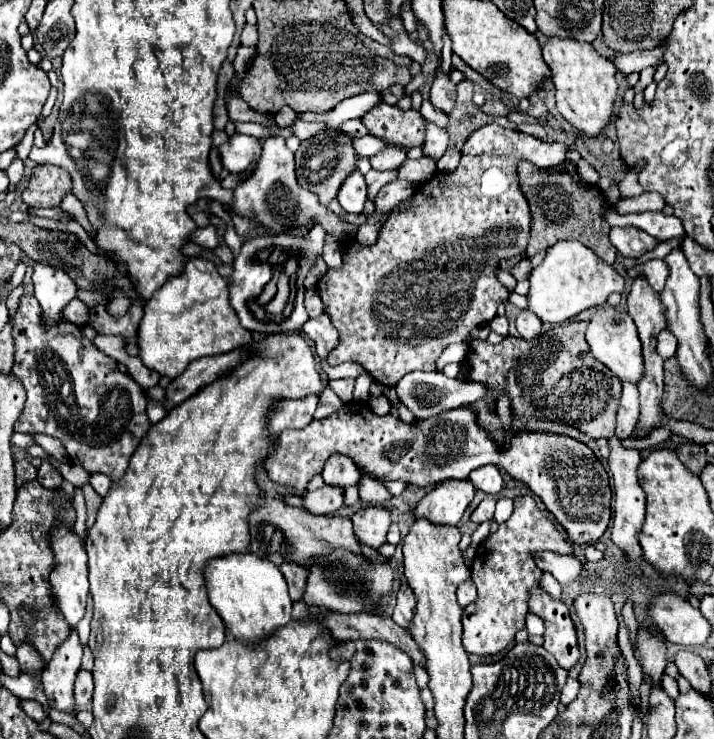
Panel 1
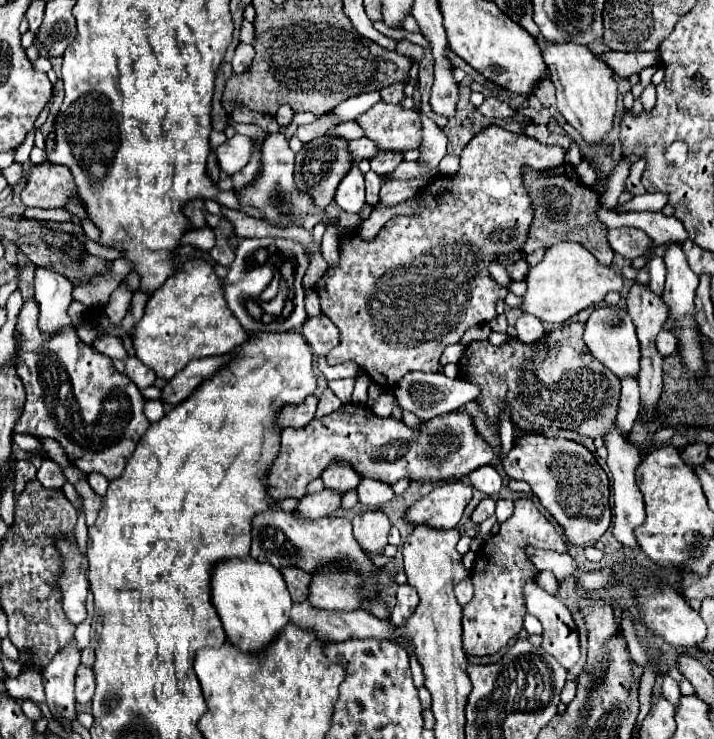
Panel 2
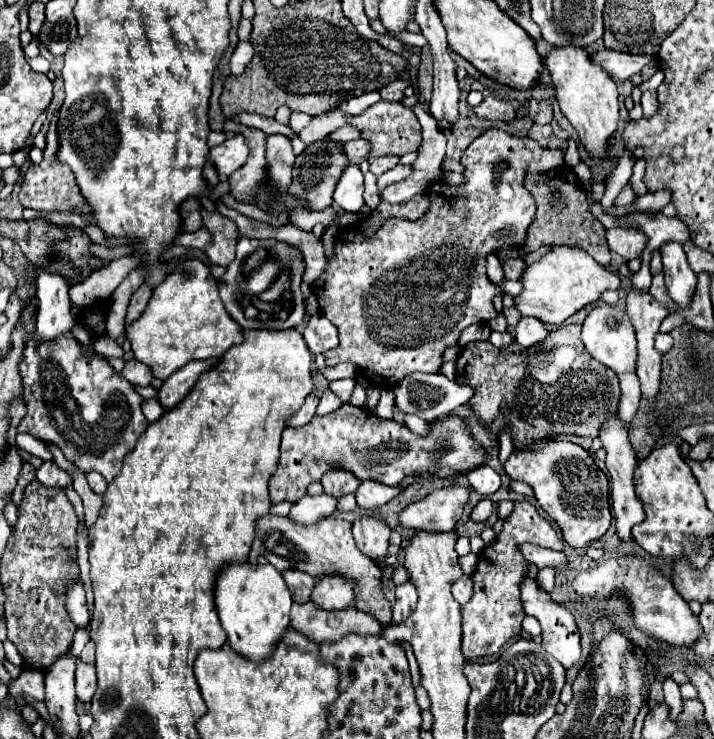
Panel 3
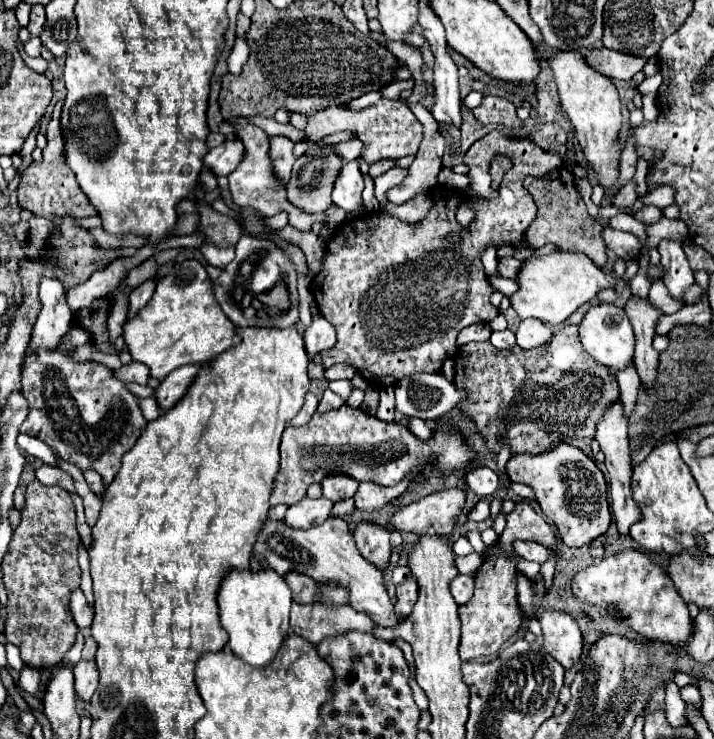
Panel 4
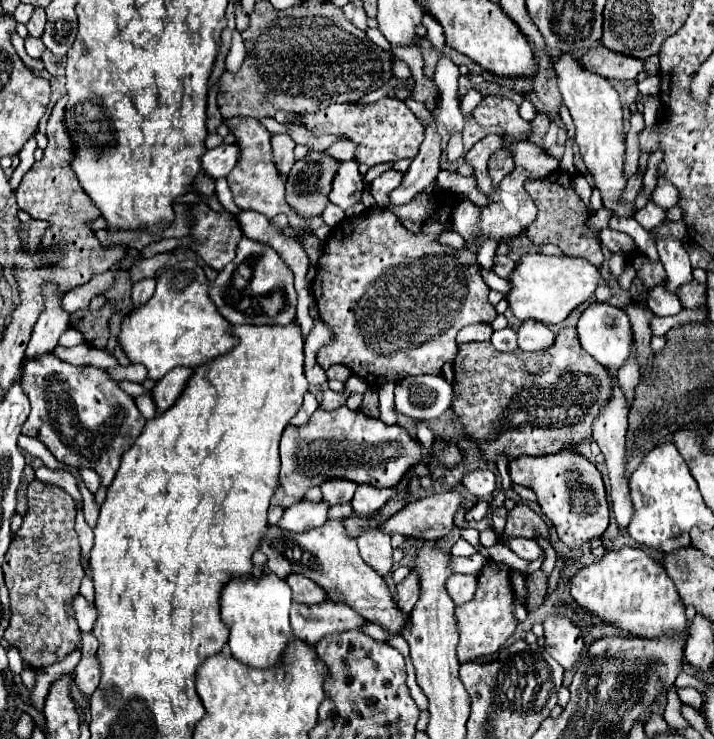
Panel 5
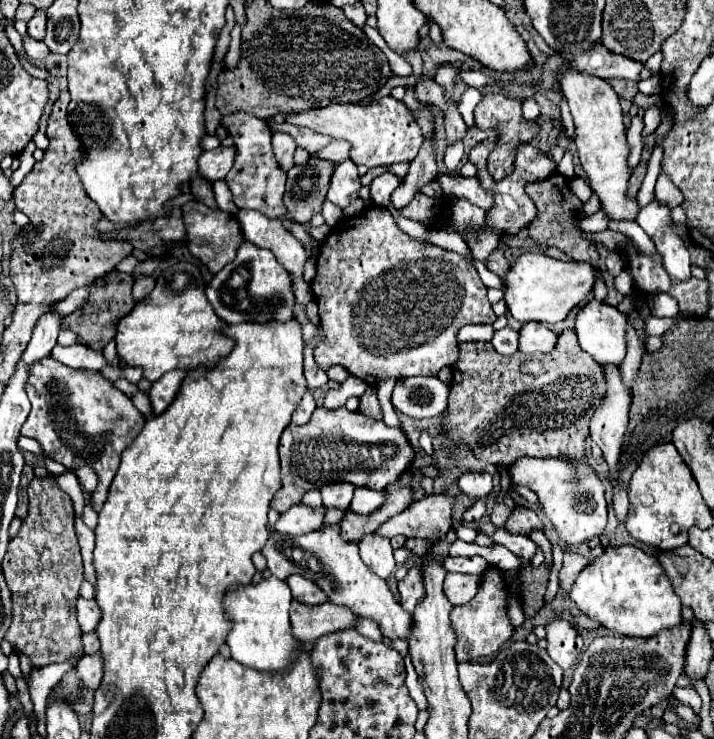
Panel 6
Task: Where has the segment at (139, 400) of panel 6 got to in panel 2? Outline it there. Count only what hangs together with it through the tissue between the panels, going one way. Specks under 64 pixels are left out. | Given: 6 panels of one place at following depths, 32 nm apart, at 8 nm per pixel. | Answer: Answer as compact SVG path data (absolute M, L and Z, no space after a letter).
M148 400L144 404L144 414L150 422L158 422L162 416L164 416L164 406L160 400Z

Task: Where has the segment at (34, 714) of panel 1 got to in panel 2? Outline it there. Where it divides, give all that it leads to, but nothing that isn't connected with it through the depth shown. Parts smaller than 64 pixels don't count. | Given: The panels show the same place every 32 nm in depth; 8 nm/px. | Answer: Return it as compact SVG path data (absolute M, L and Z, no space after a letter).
M26 700L26 702L22 704L22 712L24 712L26 718L32 720L32 722L36 722L36 720L42 718L42 712L40 712L38 704L36 704L36 702L30 702L30 700Z

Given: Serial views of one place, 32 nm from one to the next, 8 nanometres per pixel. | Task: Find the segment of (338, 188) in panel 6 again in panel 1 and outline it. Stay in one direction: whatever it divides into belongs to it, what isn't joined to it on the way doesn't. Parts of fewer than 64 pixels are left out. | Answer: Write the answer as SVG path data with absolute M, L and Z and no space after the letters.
M354 170L340 186L338 190L338 202L346 212L352 214L360 214L364 210L364 202L366 202L366 182L364 176L360 174L360 170Z

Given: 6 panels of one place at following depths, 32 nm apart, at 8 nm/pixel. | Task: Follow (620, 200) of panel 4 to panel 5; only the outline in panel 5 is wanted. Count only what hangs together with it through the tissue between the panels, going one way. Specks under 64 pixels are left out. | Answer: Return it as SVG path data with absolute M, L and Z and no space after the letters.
M636 172L634 176L630 176L630 178L628 178L626 190L624 190L624 200L634 202L634 200L636 200L636 196L638 196L638 192L640 192L640 186L642 186L642 176L640 176L640 172Z

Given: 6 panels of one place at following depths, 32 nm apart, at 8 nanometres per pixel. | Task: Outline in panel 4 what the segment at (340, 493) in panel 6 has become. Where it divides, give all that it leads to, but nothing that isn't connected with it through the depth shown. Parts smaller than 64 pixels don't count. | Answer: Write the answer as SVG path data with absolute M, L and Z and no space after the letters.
M328 476L326 480L322 480L322 492L332 502L352 498L356 488L358 488L358 482L350 480L348 476Z

